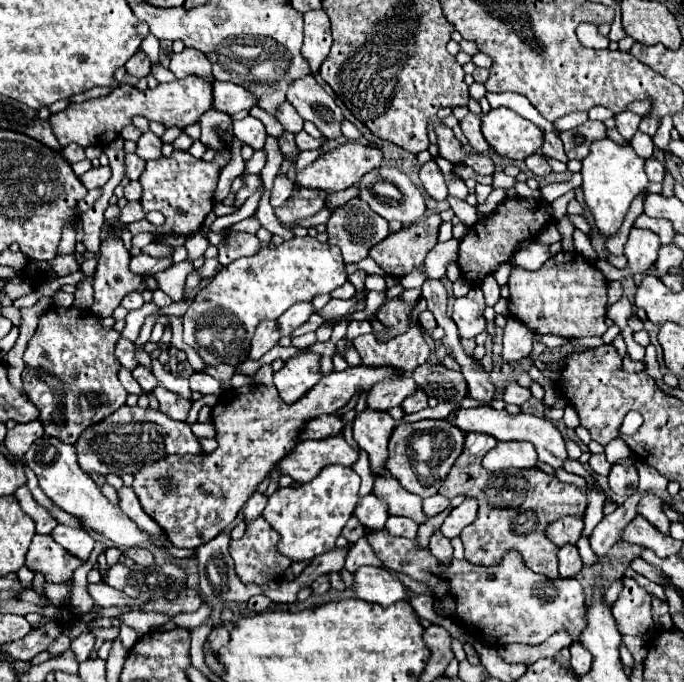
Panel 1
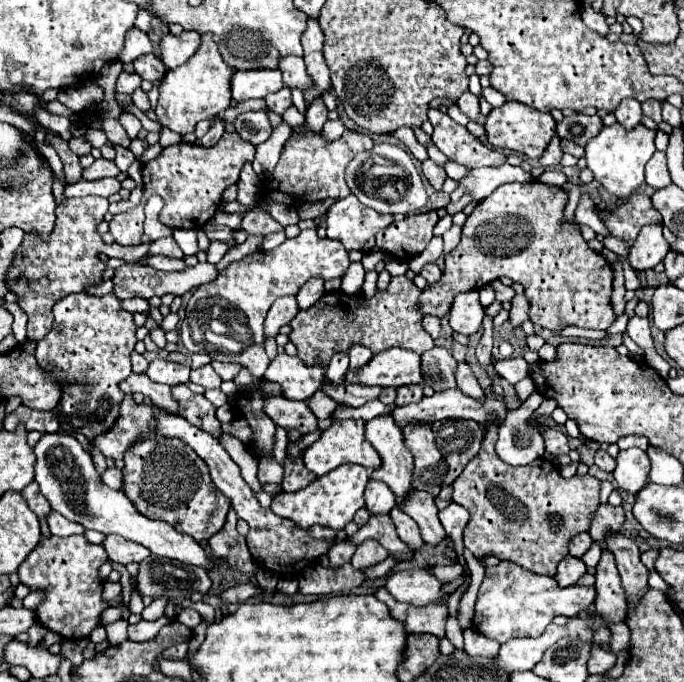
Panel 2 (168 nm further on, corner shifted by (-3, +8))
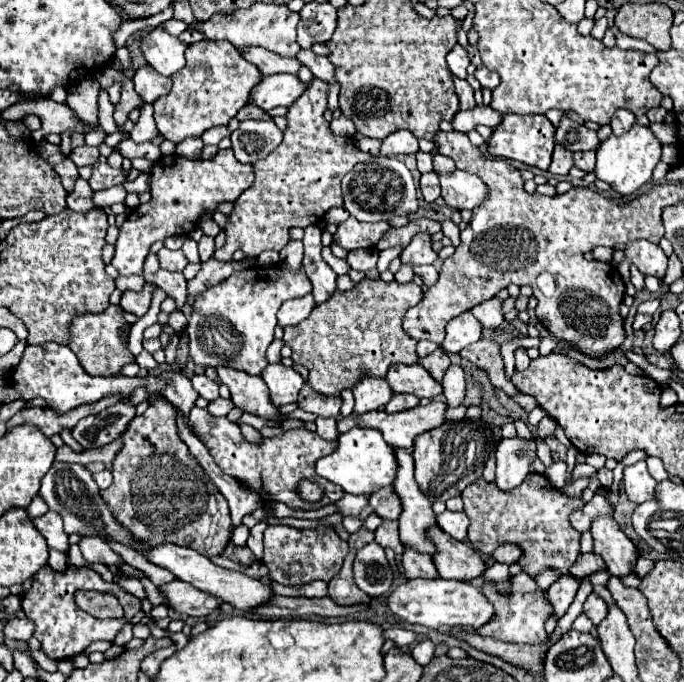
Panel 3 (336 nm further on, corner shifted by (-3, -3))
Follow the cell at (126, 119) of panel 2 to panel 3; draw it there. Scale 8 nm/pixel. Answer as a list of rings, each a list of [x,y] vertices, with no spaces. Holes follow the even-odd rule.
[[[144,103],[140,107],[140,119],[134,125],[134,129],[130,131],[130,139],[134,139],[136,143],[144,143],[144,141],[152,141],[158,135],[158,129],[156,129],[152,113],[154,113],[154,109],[152,109],[150,103]]]

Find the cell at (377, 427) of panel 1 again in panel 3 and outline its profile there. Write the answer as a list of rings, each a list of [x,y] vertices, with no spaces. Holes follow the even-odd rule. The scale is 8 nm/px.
[[[394,447],[394,455],[398,463],[398,473],[392,487],[402,503],[402,513],[398,517],[400,541],[408,547],[416,547],[422,553],[432,555],[434,545],[426,539],[426,527],[430,527],[430,523],[436,523],[432,503],[422,495],[414,481],[412,455],[402,447]]]

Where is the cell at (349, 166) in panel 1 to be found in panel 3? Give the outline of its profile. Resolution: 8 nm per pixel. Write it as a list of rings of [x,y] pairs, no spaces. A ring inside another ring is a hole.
[[[314,77],[306,91],[300,95],[298,101],[294,101],[288,109],[288,127],[284,131],[284,141],[280,143],[278,149],[274,149],[266,159],[260,159],[254,163],[254,185],[248,187],[240,199],[234,203],[234,211],[228,215],[228,223],[224,227],[226,231],[226,245],[218,251],[214,251],[214,259],[228,263],[232,259],[232,253],[236,249],[242,249],[248,259],[256,259],[262,251],[266,249],[276,249],[280,251],[288,243],[288,229],[290,227],[308,227],[318,223],[324,213],[332,207],[342,205],[342,191],[340,191],[340,181],[342,177],[354,169],[356,163],[362,163],[370,157],[370,153],[360,151],[352,139],[344,139],[340,135],[334,135],[330,131],[330,125],[324,121],[322,113],[326,111],[326,97],[328,97],[328,81],[322,81]]]

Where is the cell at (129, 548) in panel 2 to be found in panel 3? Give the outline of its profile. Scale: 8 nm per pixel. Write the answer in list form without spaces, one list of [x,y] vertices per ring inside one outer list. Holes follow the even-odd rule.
[[[82,537],[82,541],[78,543],[80,545],[80,551],[84,555],[86,561],[92,561],[92,563],[104,563],[106,567],[122,567],[124,561],[118,553],[114,553],[110,549],[110,545],[104,541],[104,539],[98,539],[98,537]]]

